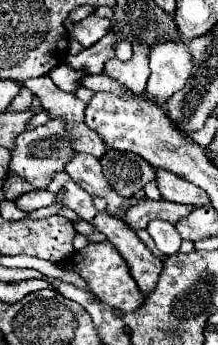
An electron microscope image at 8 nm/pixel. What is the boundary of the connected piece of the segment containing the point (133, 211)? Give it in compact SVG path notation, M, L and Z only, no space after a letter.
M138 201L134 205L130 205L120 219L134 231L144 229L152 219L164 219L170 223L180 221L184 215L188 215L194 207L192 205L178 205L178 203L170 203L170 201Z

